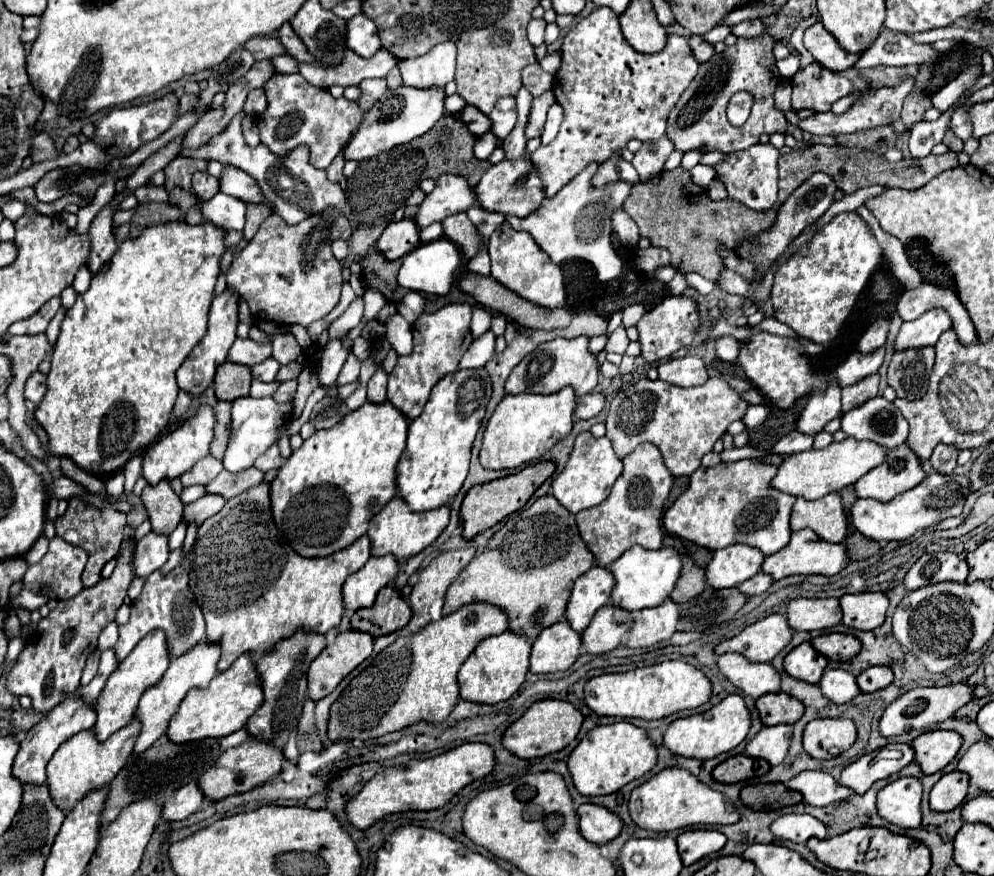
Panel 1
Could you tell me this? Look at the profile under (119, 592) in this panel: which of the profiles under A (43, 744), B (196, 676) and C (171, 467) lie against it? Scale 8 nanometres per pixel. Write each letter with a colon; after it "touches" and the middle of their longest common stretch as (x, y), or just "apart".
A: touches (61, 702)
B: apart
C: apart

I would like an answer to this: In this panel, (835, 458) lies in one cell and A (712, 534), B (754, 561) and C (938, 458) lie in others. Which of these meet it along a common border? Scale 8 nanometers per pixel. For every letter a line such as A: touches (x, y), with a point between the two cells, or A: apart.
A: touches (779, 489)
B: apart
C: apart

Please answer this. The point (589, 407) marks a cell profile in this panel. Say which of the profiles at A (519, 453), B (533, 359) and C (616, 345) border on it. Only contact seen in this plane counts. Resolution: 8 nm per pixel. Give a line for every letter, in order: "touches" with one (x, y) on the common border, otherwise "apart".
A: touches (573, 409)
B: touches (585, 394)
C: apart

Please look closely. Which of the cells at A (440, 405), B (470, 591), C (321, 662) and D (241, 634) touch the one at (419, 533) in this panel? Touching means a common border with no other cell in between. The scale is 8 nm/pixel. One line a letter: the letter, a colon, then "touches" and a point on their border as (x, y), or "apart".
A: touches (418, 511)
B: apart
C: apart
D: touches (369, 544)

